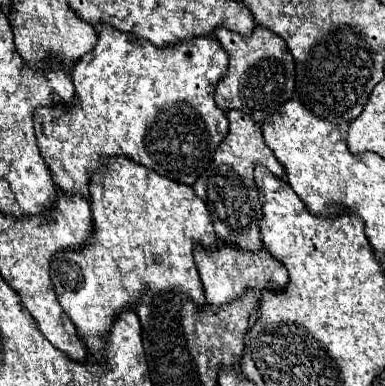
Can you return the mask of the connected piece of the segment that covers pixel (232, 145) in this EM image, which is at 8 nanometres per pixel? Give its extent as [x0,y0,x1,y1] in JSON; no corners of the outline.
[192,111,286,253]

